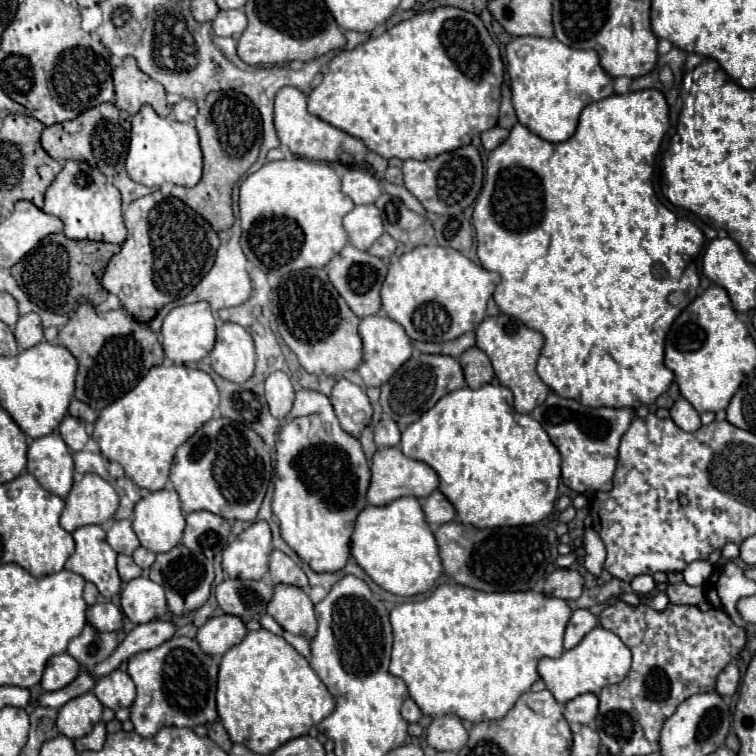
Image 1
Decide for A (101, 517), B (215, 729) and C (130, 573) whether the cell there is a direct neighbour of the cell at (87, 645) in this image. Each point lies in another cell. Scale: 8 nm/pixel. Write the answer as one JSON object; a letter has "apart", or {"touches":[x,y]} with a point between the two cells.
{"A":"apart","B":"apart","C":"apart"}

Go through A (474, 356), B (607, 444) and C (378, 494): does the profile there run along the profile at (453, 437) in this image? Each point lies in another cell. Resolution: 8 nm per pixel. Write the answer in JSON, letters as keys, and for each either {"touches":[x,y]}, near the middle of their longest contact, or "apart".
{"A":{"touches":[480,386]},"B":{"touches":[551,442]},"C":{"touches":[423,462]}}

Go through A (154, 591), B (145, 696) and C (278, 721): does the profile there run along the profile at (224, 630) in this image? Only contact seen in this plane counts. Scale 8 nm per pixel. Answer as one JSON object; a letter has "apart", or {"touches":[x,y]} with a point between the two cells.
{"A":"apart","B":{"touches":[203,650]},"C":{"touches":[234,644]}}

